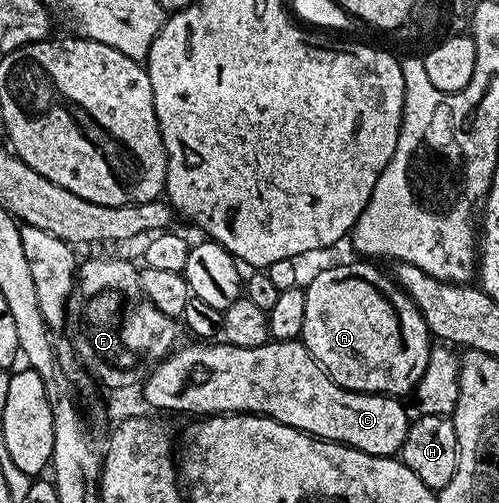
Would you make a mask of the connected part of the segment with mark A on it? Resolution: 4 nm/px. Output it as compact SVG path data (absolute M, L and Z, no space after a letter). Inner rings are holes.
M365 262L369 264L337 264L334 268L325 268L322 272L317 272L313 277L310 278L309 284L306 283L304 285L305 297L307 298L307 307L305 307L305 311L303 313L303 330L300 334L300 341L304 344L306 350L313 355L314 358L317 359L317 364L322 368L322 370L327 373L327 375L335 381L339 386L343 386L347 390L351 390L352 392L374 392L376 396L395 396L398 398L405 398L405 395L412 393L418 382L423 378L423 370L425 369L425 364L429 361L429 354L431 351L431 337L429 335L429 327L427 326L427 322L423 322L423 314L419 314L419 310L417 309L417 303L414 302L412 298L407 295L400 286L397 285L397 281L393 279L392 275L388 271L384 272L381 268L376 268L376 263L373 262Z

